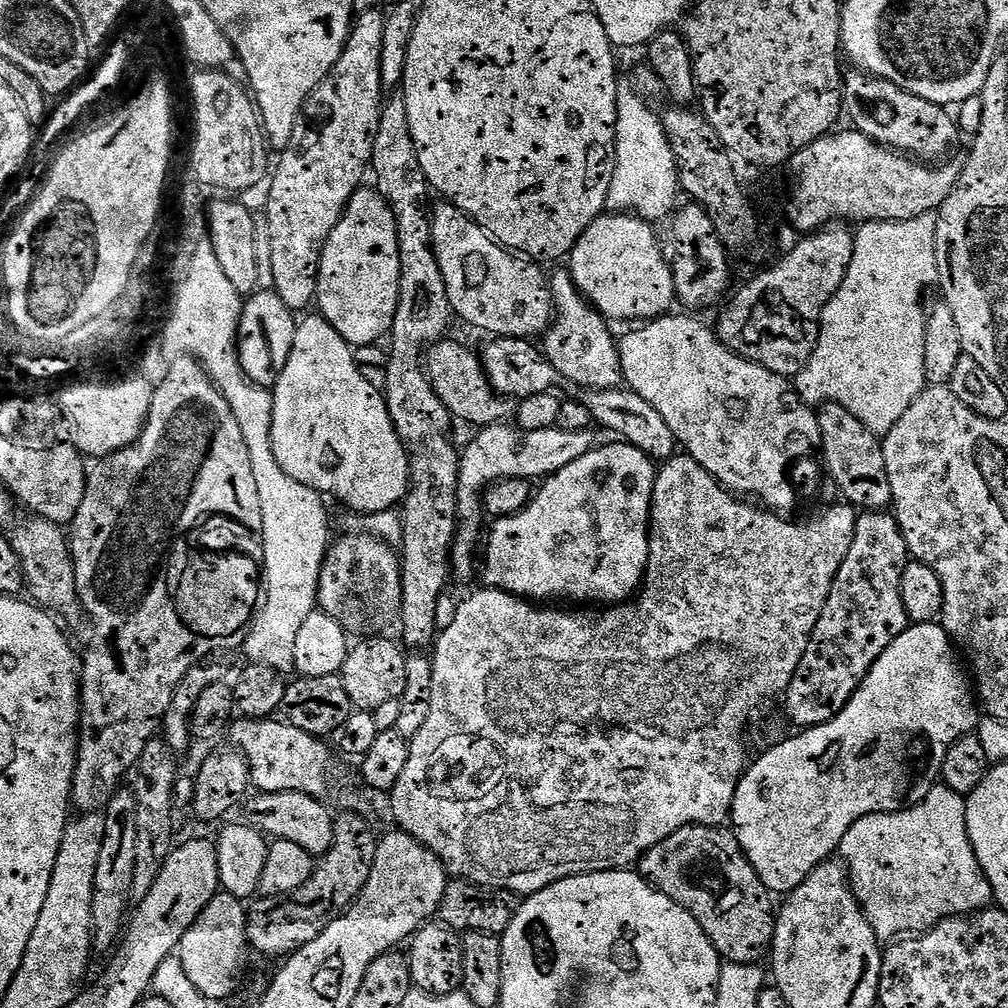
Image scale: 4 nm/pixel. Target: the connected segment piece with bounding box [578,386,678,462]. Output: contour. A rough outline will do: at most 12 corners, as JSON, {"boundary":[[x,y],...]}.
{"boundary":[[627,386],[585,388],[579,402],[653,462],[677,455],[666,418]]}

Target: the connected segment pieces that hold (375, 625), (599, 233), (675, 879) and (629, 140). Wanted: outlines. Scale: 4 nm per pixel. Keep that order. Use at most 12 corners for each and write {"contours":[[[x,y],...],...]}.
{"contours":[[[358,532],[329,547],[317,605],[354,638],[399,623],[403,567]],[[601,214],[572,248],[576,291],[609,322],[677,303],[647,219]],[[687,824],[638,871],[725,961],[769,955],[773,893],[728,826]],[[631,83],[616,90],[608,204],[652,218],[677,203],[663,119]]]}

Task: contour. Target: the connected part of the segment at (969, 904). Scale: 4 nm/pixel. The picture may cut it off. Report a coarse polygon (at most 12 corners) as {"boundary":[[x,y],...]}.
{"boundary":[[963,795],[869,811],[842,860],[877,940],[993,903]]}

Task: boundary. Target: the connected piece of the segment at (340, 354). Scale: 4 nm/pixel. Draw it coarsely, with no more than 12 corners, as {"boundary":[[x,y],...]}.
{"boundary":[[297,323],[272,392],[278,466],[359,514],[410,457],[353,345]]}

